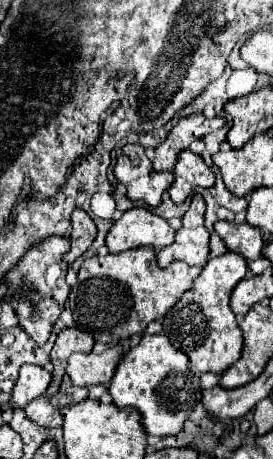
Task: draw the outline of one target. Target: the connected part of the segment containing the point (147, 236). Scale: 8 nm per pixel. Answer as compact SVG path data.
M130 208L116 220L106 236L106 246L112 254L136 246L150 246L160 250L174 242L174 228L160 216L146 208Z

